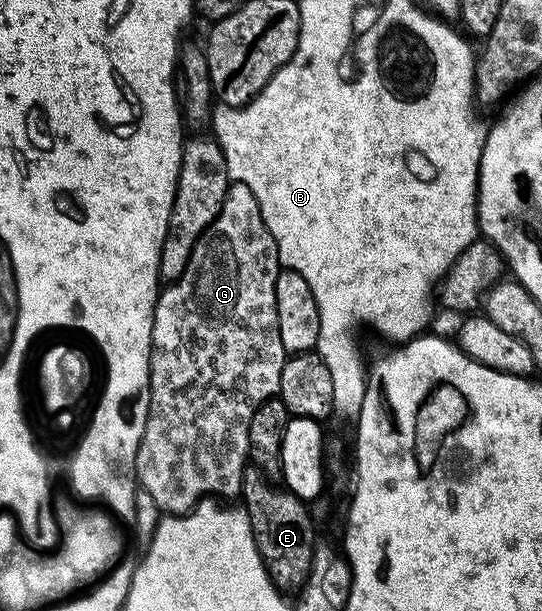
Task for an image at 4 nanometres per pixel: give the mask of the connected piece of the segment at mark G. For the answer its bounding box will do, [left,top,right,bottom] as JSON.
[136,182,286,515]

